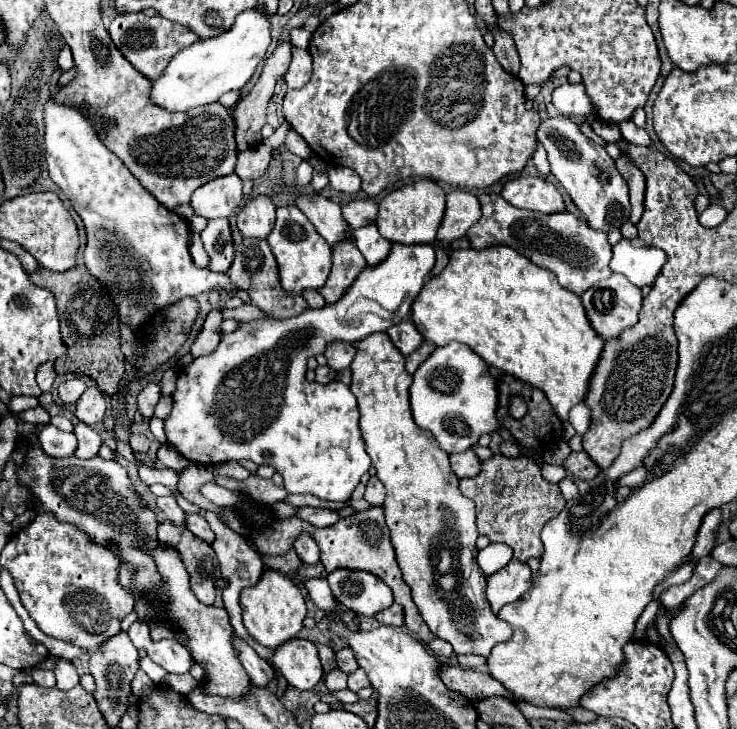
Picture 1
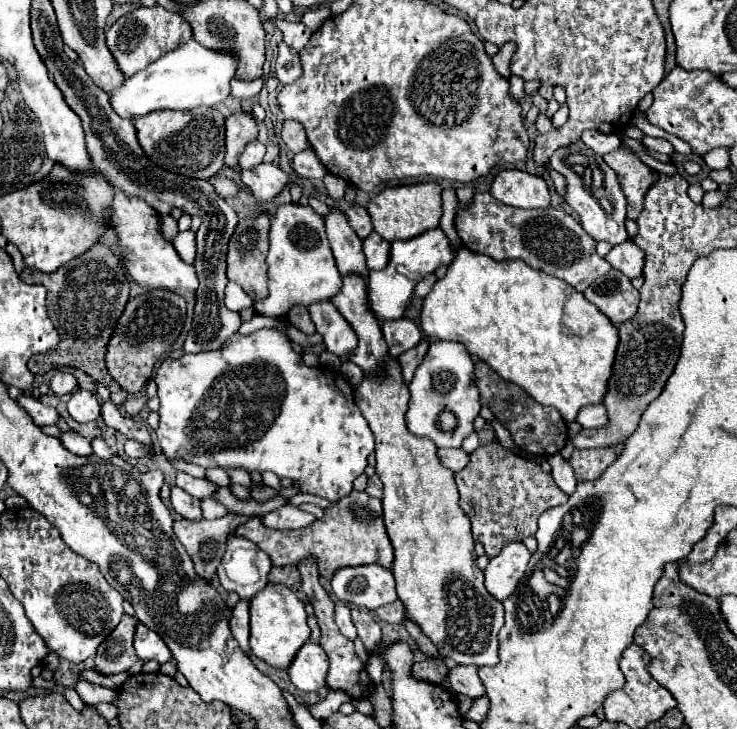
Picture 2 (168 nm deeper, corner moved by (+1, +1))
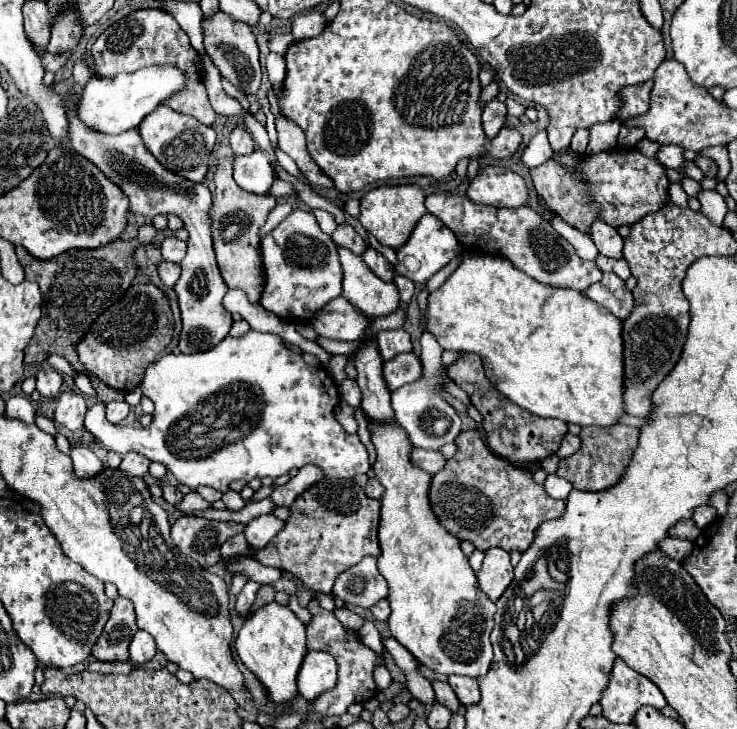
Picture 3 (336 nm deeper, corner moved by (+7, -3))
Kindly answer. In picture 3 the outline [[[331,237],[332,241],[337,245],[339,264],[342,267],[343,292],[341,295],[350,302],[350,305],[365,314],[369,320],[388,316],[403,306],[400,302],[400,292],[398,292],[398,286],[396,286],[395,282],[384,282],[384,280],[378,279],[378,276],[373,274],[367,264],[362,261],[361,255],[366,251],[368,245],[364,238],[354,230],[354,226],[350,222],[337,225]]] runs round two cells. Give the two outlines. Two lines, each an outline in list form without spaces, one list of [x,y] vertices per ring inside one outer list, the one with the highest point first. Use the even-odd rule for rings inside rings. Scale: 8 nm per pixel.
[[[350,222],[337,225],[331,237],[332,241],[336,243],[337,246],[347,248],[347,250],[354,252],[357,256],[361,256],[368,247],[367,242],[354,230],[354,226],[352,226]]]
[[[337,246],[342,267],[342,296],[369,320],[385,317],[403,306],[395,282],[384,282],[373,274],[361,256]]]

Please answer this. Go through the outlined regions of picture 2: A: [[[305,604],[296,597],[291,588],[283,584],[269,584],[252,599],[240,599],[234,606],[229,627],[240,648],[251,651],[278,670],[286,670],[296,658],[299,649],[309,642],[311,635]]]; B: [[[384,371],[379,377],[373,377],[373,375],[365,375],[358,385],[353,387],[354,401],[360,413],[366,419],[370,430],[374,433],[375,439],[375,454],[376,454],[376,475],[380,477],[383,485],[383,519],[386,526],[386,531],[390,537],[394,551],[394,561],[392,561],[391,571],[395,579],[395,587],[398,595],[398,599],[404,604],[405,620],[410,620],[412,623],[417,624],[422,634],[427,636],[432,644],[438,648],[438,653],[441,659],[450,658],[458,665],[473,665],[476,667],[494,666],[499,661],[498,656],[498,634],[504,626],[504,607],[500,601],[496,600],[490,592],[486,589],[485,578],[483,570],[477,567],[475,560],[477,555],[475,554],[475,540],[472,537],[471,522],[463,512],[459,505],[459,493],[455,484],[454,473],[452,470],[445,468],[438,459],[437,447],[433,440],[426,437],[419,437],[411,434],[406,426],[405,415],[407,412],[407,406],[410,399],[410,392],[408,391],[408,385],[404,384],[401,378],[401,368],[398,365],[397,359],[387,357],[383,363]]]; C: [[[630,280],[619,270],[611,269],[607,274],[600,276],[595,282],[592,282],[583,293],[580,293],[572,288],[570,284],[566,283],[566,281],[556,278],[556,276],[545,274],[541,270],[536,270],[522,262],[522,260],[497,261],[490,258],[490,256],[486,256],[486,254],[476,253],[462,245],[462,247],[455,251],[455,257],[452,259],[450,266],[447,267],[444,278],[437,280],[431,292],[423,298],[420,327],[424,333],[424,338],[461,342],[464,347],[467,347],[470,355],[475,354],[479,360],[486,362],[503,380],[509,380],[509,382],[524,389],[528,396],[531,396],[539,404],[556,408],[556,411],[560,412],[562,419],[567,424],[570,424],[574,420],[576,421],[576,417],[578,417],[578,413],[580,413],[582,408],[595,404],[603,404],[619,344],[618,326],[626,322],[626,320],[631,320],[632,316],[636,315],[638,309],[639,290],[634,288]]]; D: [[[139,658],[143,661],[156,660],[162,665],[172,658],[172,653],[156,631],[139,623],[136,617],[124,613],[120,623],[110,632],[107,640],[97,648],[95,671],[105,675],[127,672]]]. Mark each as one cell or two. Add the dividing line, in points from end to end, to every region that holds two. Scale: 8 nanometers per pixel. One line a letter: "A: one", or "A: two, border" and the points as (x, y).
A: two, border (249, 599), (248, 646), (250, 650)
B: one
C: two, border (583, 293), (599, 309), (617, 327)
D: two, border (139, 623), (135, 627), (132, 640), (135, 654), (138, 658)

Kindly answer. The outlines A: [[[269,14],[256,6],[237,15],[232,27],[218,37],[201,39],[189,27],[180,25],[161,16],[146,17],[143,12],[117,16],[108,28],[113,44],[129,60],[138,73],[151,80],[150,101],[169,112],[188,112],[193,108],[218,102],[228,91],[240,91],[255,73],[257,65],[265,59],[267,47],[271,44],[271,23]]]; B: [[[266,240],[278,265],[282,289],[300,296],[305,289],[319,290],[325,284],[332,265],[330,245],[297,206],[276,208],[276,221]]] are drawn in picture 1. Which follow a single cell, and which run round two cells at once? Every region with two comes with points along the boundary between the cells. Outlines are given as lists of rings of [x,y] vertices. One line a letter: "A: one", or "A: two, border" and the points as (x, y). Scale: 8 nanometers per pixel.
A: two, border (200, 38), (179, 50), (170, 59), (162, 72), (151, 81)
B: one

